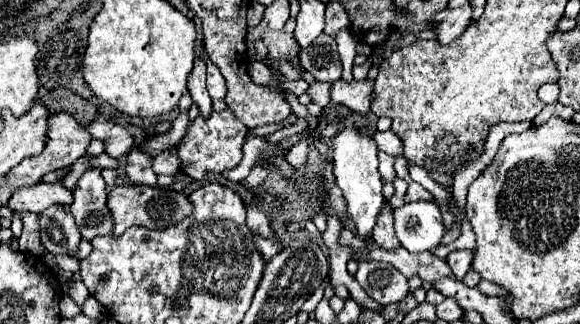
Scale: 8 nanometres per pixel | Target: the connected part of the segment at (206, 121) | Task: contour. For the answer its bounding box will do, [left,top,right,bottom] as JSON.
[177,108,247,180]

